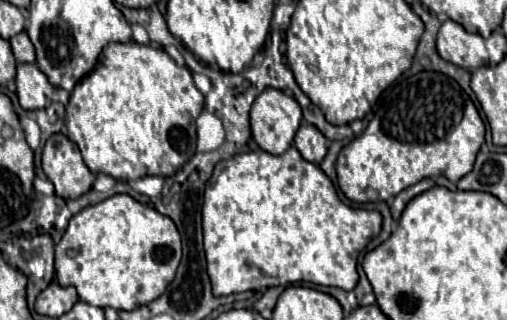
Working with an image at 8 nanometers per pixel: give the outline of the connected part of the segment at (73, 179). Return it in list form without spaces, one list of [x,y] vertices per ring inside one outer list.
[[[55,133],[43,147],[43,171],[55,185],[55,193],[63,199],[77,199],[93,187],[95,175],[83,163],[73,141],[63,133]]]

